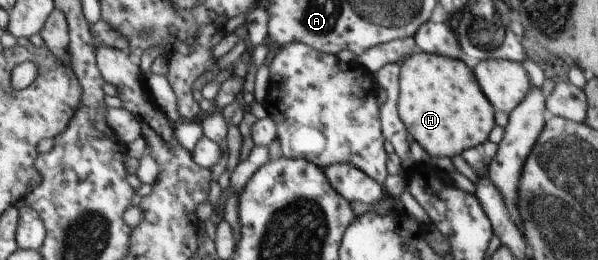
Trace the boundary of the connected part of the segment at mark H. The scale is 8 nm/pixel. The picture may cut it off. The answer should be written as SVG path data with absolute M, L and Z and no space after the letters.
M426 52L412 54L400 65L398 74L398 103L397 110L400 120L406 130L430 157L458 156L478 145L483 145L488 141L490 132L496 125L495 111L492 104L482 92L482 88L476 79L476 74L472 68L468 68L461 59L448 58L442 54L431 54Z

